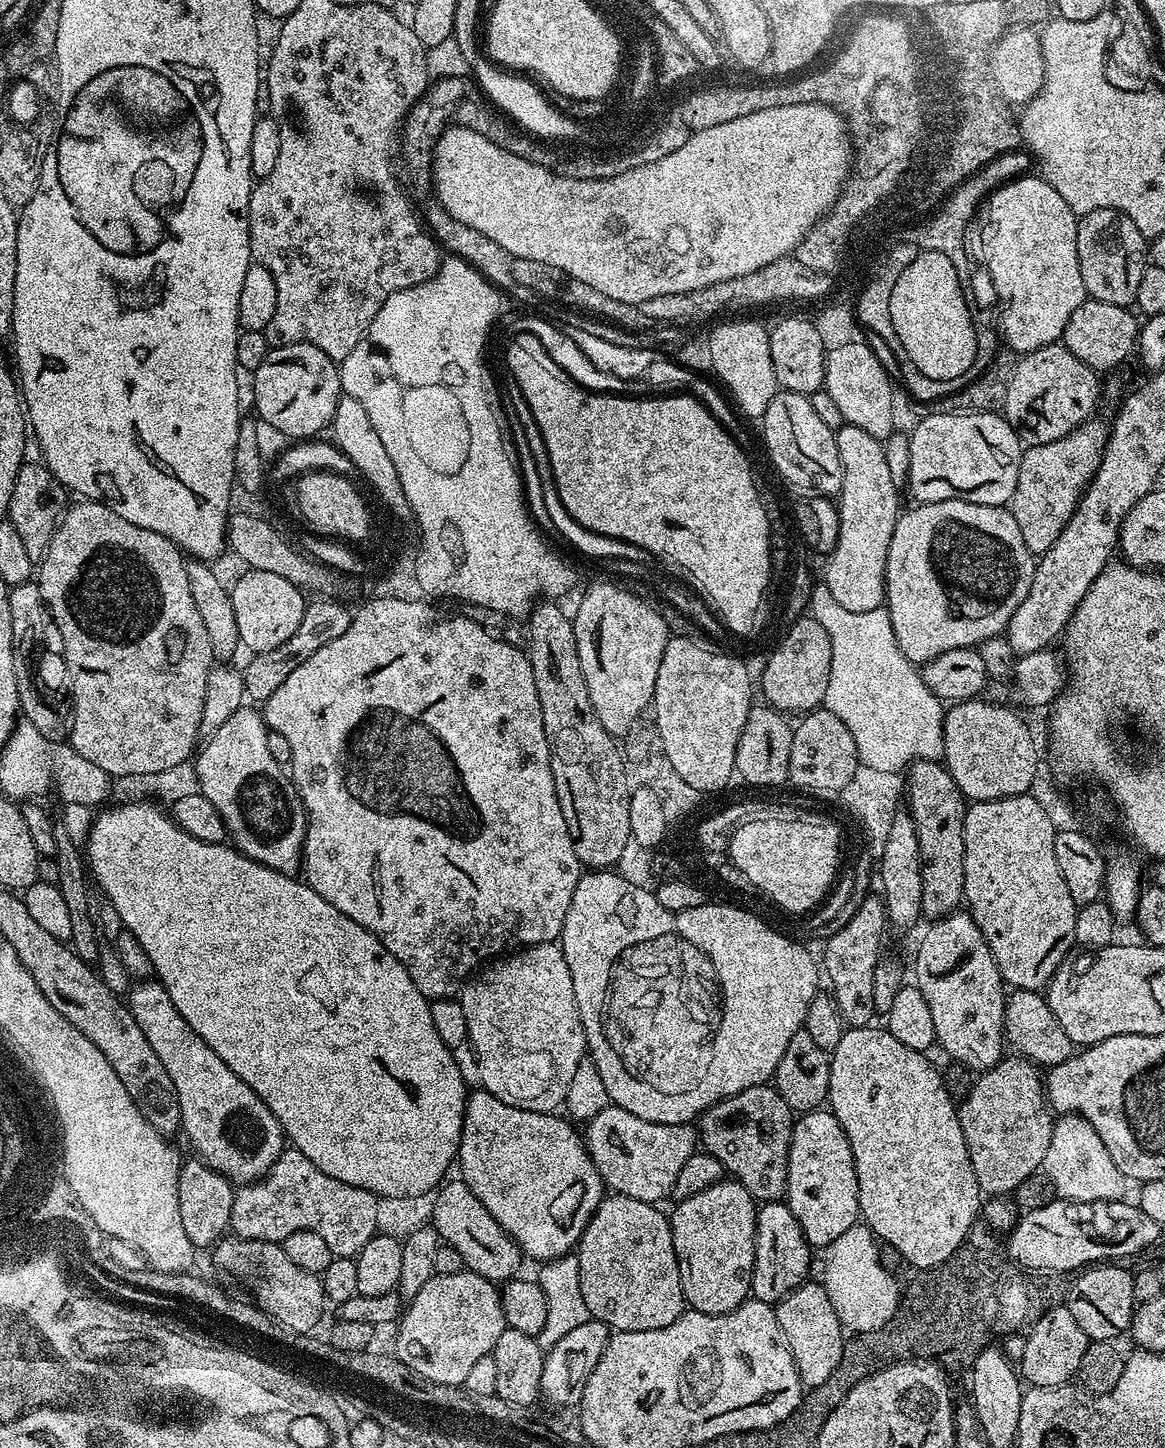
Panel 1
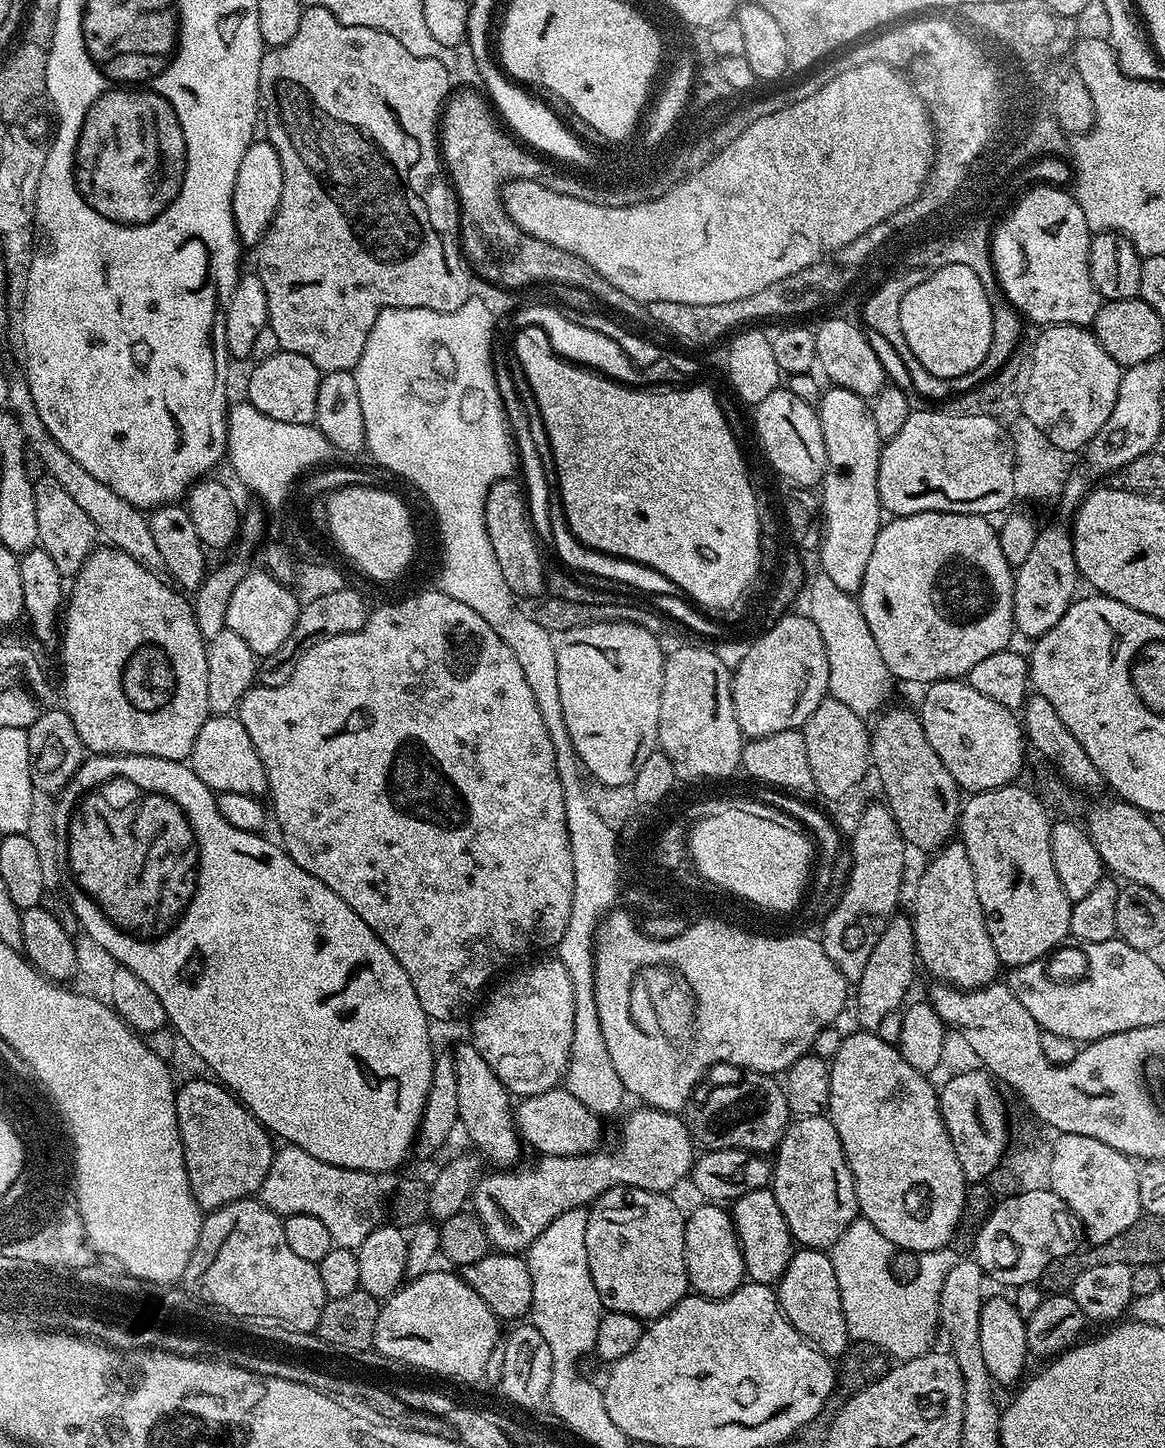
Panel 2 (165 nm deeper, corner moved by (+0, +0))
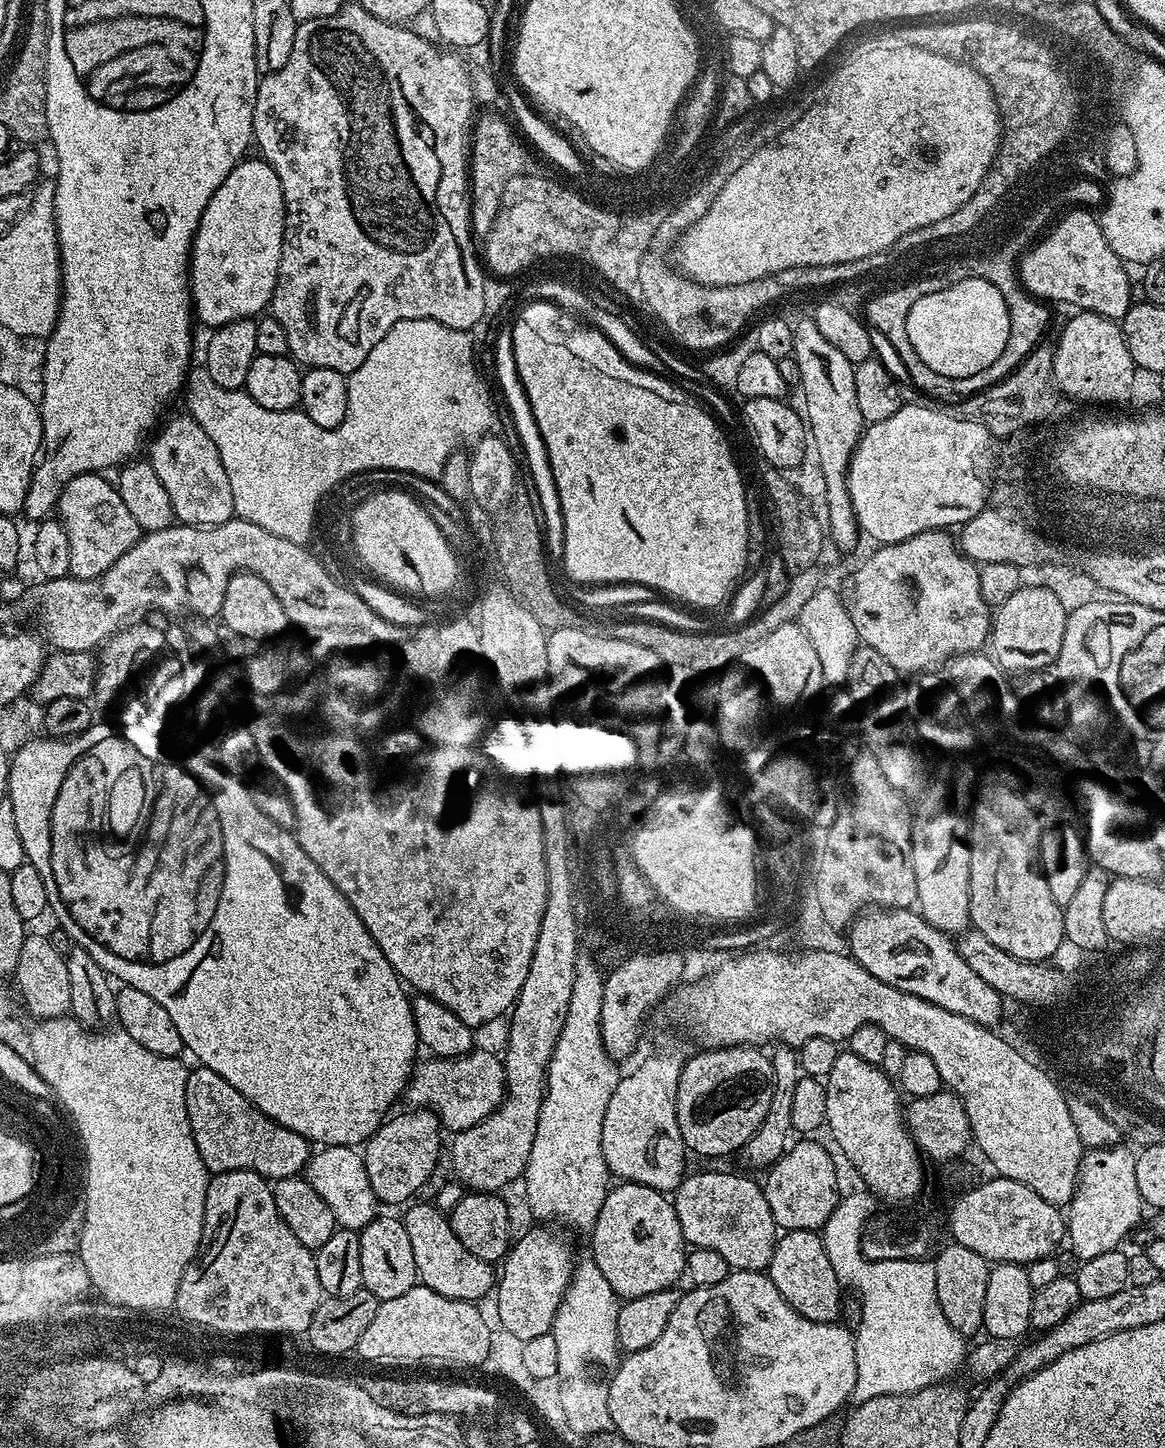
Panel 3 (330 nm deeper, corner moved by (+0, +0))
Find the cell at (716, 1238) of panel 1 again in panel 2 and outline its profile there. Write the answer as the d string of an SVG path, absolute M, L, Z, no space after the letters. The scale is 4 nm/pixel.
M700 1202L691 1213L687 1213L684 1221L684 1257L691 1291L697 1296L705 1296L711 1300L721 1300L734 1290L738 1290L745 1283L744 1255L740 1249L740 1239L736 1237L736 1227L732 1224L732 1217L727 1207L716 1202Z

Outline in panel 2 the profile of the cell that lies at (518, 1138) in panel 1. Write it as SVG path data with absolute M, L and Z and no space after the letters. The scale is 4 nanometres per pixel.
M472 1042L458 1045L454 1048L454 1055L458 1074L459 1127L468 1131L473 1146L477 1148L473 1149L487 1163L489 1160L492 1166L500 1170L511 1169L519 1161L516 1159L520 1156L522 1141L520 1133L516 1131L513 1105L511 1103L508 1105L509 1090L495 1076L494 1070L490 1068Z

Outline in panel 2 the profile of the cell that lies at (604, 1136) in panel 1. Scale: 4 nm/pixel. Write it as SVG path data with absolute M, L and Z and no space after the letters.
M563 1086L523 1097L515 1105L514 1119L521 1141L527 1147L529 1144L530 1147L537 1148L540 1156L586 1156L601 1147L601 1117L582 1106L582 1102L578 1102L578 1098L574 1098Z

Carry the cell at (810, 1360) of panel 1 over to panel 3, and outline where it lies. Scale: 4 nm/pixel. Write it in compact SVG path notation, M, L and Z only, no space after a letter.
M794 1230L784 1232L777 1239L774 1254L770 1258L766 1275L778 1286L778 1294L802 1314L802 1318L810 1318L810 1322L837 1323L840 1317L840 1291L842 1285L838 1274L834 1274L834 1266L830 1266L830 1258L826 1258L826 1246L823 1235L819 1231L807 1232Z

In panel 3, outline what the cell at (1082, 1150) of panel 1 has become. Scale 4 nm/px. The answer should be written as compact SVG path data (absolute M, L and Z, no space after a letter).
M1131 1147L1093 1148L1085 1151L1080 1162L1080 1176L1076 1179L1076 1193L1072 1195L1072 1203L1066 1208L1066 1240L1076 1259L1083 1262L1090 1258L1098 1258L1098 1254L1117 1251L1124 1240L1132 1232L1132 1227L1146 1212L1146 1205L1138 1194L1138 1178L1134 1174L1136 1157Z

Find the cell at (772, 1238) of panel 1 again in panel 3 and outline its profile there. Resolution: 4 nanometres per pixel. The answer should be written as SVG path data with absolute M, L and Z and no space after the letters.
M696 1172L685 1178L674 1193L674 1203L678 1214L678 1226L682 1226L685 1245L692 1248L714 1250L726 1258L729 1269L737 1272L764 1272L774 1254L778 1239L778 1229L774 1214L770 1214L770 1202L766 1202L764 1189L748 1176L736 1172Z

